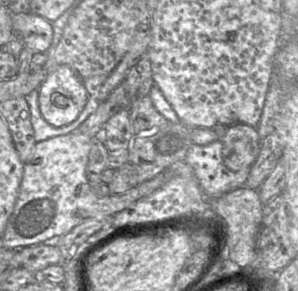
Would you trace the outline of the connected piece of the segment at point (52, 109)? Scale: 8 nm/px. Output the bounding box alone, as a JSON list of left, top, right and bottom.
[39,65,89,127]

